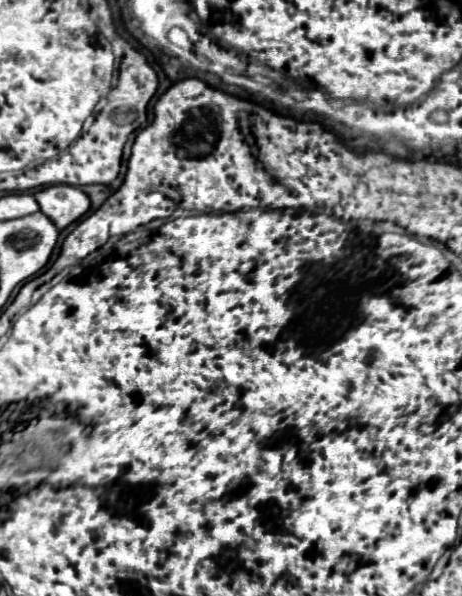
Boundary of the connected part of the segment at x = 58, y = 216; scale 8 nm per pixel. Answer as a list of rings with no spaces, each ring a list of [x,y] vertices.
[[[51,185],[37,191],[35,199],[41,211],[45,211],[45,215],[49,215],[53,223],[57,223],[57,229],[65,229],[67,225],[83,217],[89,209],[89,197],[79,187],[71,185]]]

